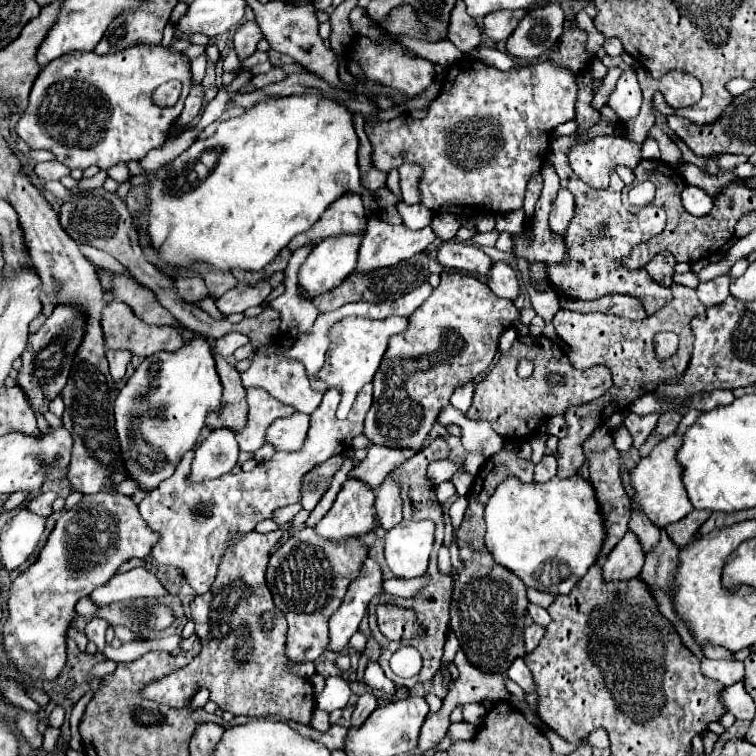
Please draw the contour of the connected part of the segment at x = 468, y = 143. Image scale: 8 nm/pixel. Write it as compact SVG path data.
M462 59L448 67L442 93L428 107L424 119L412 119L400 115L390 121L372 123L366 121L364 129L372 143L374 167L382 173L390 173L402 163L420 163L424 167L422 179L422 203L434 213L510 213L524 207L524 191L528 179L540 171L550 147L550 131L566 121L574 119L576 85L574 73L568 67L560 67L546 59L538 65L522 65L512 71L500 71L478 59Z

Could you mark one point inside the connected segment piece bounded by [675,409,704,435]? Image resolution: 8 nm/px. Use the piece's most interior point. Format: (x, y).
(691, 415)

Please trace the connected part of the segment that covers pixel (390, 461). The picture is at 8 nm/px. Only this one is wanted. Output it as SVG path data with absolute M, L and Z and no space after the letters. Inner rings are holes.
M372 445L368 449L366 459L362 459L350 471L350 477L362 481L370 489L378 489L380 483L384 481L384 477L388 473L392 473L392 469L400 467L410 455L414 455L414 451L410 451L410 449L390 449L390 447Z

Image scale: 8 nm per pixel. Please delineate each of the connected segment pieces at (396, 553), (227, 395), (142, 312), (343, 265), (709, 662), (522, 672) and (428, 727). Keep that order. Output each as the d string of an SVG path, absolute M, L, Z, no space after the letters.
M402 521L386 533L384 553L396 577L420 577L428 569L434 547L434 521Z
M214 355L214 357L216 357L216 369L218 369L224 393L222 393L222 409L218 413L210 413L210 417L206 419L206 427L210 431L226 427L238 433L240 429L246 427L246 417L248 417L246 389L242 387L240 373L236 371L236 367L230 365L230 361L222 359L220 355Z
M114 275L114 297L128 303L134 313L138 313L138 317L142 317L146 323L178 325L178 321L158 303L156 295L130 277Z
M342 233L322 239L300 267L300 287L306 293L324 293L338 285L356 267L362 239L364 233Z
M702 659L700 663L702 675L720 681L722 685L732 685L736 681L744 679L744 665L738 661L714 661L714 659Z
M518 657L516 661L512 661L512 665L510 665L510 669L508 669L508 675L510 675L510 679L512 679L512 681L516 681L516 683L524 689L524 693L526 693L526 701L528 701L530 709L532 709L532 711L536 711L536 707L534 707L534 701L536 701L534 681L532 681L530 669L526 667L526 663L524 663L524 659L522 659L522 657Z
M450 691L444 699L444 707L438 713L430 713L430 717L426 717L426 725L422 725L422 733L418 739L418 747L422 753L430 751L444 739L444 735L450 727L450 713L458 705L460 705L460 701L456 699L456 693Z

